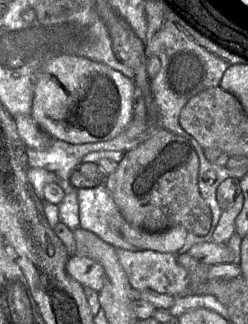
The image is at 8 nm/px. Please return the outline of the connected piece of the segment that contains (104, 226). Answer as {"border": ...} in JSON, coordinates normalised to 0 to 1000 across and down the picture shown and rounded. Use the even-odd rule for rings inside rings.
{"border":[[[423,562],[379,580],[310,583],[323,701],[387,722],[464,769],[540,772],[472,713],[440,701],[440,670],[484,657]]]}

